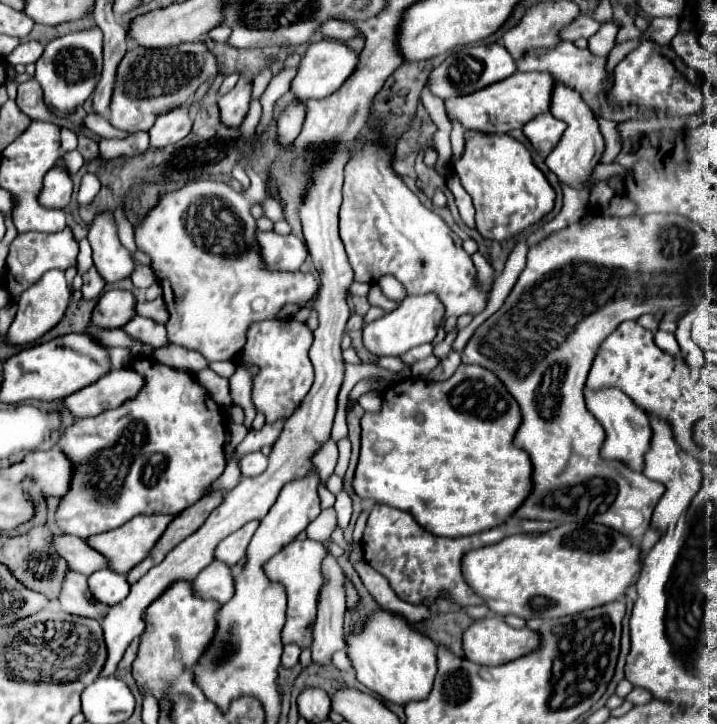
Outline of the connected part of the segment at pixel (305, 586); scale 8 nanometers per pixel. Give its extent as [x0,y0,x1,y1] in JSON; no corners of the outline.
[263,538,327,650]

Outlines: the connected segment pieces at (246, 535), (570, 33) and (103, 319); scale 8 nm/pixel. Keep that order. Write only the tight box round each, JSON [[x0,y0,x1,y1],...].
[[215,520,259,566],[559,14,601,42],[91,290,135,328]]

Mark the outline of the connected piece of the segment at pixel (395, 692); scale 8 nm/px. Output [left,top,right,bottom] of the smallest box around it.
[347,612,437,706]

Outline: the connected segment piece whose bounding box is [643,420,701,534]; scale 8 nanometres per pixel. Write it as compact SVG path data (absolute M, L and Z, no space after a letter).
M651 420L651 428L653 428L653 440L651 440L651 448L645 456L643 474L649 480L661 482L665 486L665 492L659 498L659 502L653 510L653 518L651 518L651 528L655 528L659 534L665 534L671 528L675 528L675 524L683 518L691 500L699 492L699 488L701 488L701 464L695 458L687 456L679 446L675 446L675 440L671 440L671 430L667 428L667 424L659 424L659 420Z

